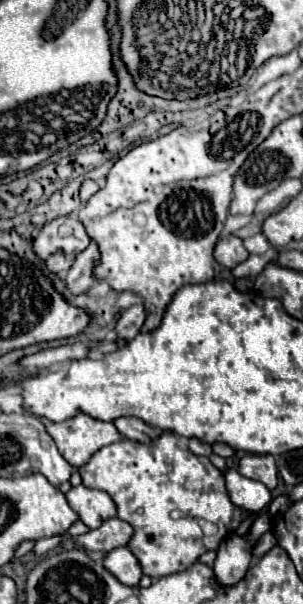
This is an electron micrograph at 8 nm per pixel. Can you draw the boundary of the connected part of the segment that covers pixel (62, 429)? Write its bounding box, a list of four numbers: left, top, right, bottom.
[42,415,124,469]

